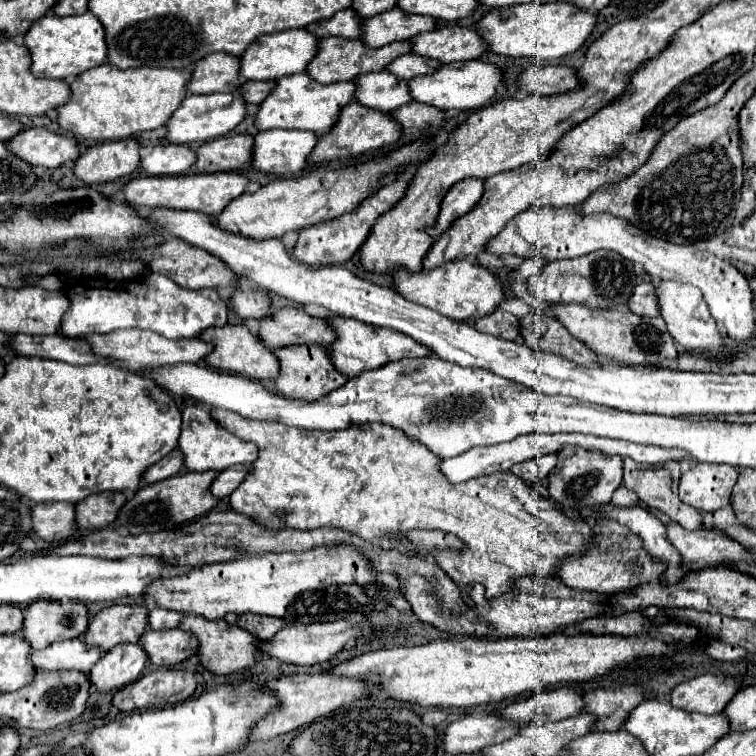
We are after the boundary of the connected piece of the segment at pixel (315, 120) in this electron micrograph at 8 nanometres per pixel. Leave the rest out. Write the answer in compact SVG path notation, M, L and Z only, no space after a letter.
M297 73L291 77L283 77L277 81L275 91L267 101L261 103L257 113L255 125L259 129L305 129L327 133L339 119L341 109L355 99L355 85L353 83L335 83L335 85L321 85L311 79L307 73Z

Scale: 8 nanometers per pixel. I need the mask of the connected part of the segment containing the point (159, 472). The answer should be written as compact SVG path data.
M179 449L171 451L167 457L163 457L163 461L155 463L151 469L147 469L147 477L143 477L147 483L155 483L155 481L163 481L167 477L177 475L183 469L183 453Z

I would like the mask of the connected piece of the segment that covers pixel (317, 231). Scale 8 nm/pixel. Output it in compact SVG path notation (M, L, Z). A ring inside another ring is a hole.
M395 179L387 185L381 185L373 195L369 195L365 201L361 201L359 207L355 207L351 213L345 213L343 217L337 217L335 221L327 221L327 225L313 225L299 231L299 239L295 247L291 249L291 255L305 265L339 265L345 263L355 255L355 251L365 243L369 231L373 229L379 215L383 215L387 209L391 209L407 191L405 179Z

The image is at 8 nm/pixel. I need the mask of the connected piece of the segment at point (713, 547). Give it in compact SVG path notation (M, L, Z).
M673 521L665 525L667 541L679 551L681 567L697 571L709 565L723 565L731 561L753 561L739 541L715 531L687 531Z

